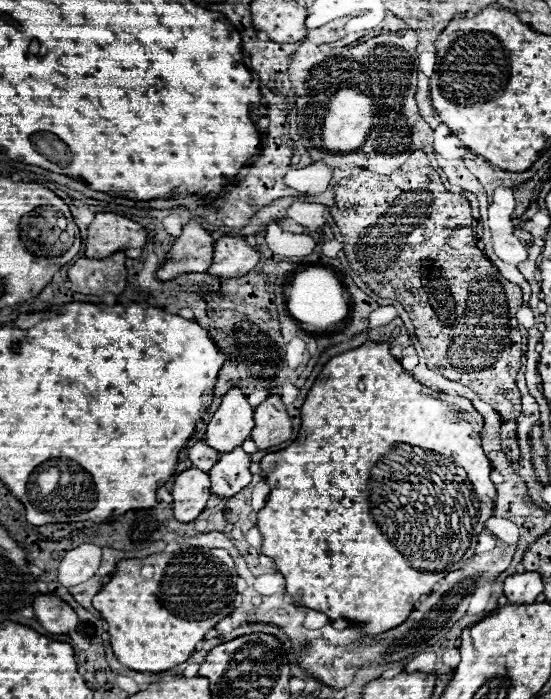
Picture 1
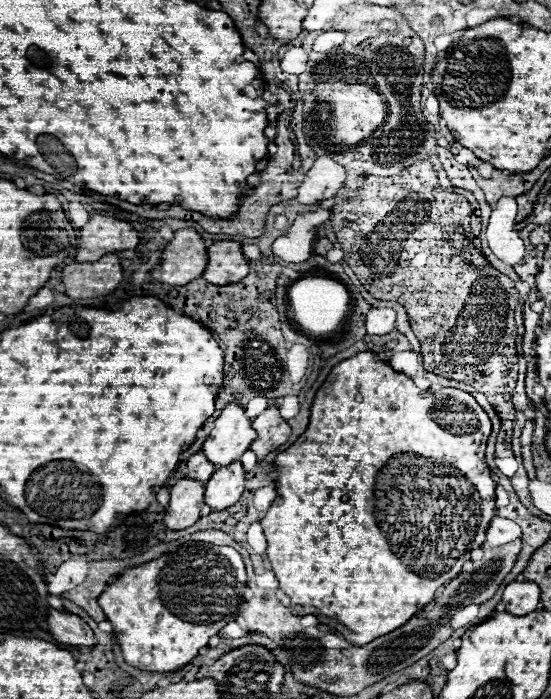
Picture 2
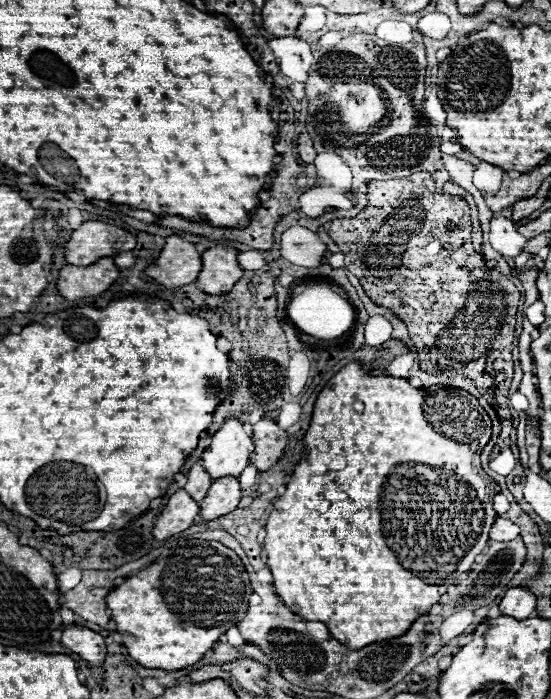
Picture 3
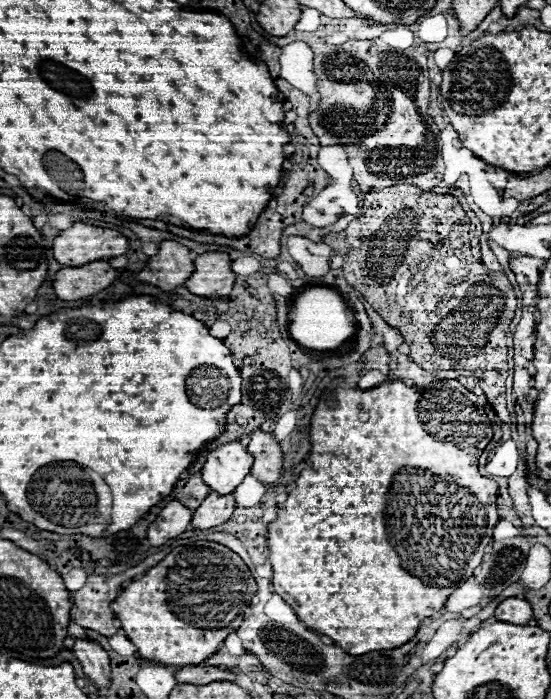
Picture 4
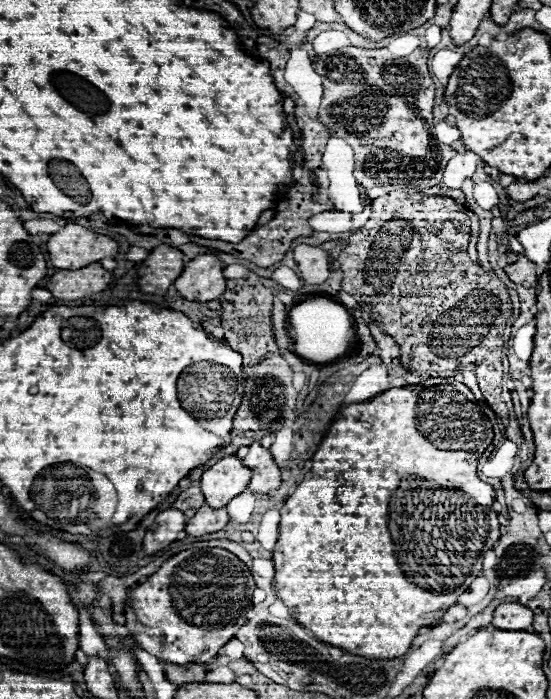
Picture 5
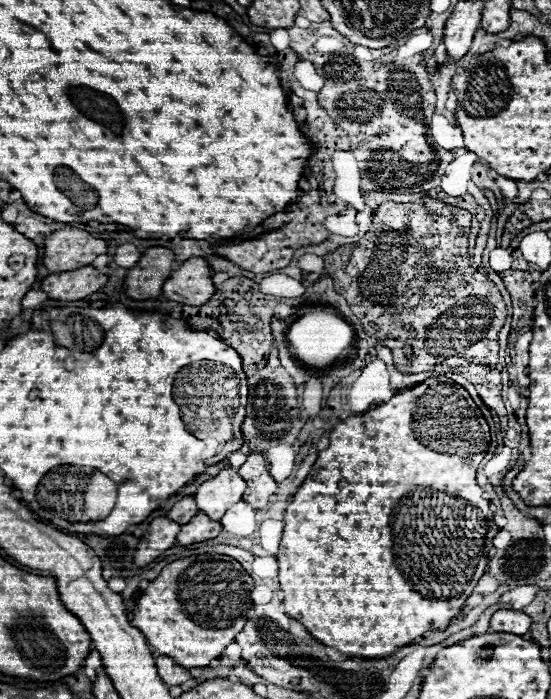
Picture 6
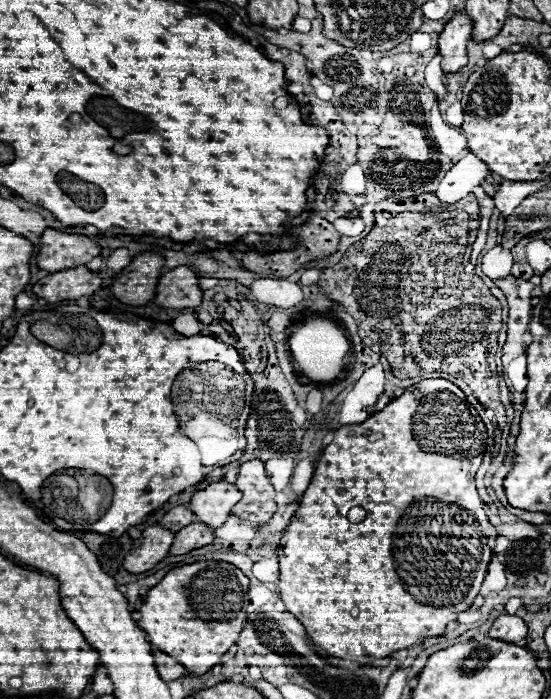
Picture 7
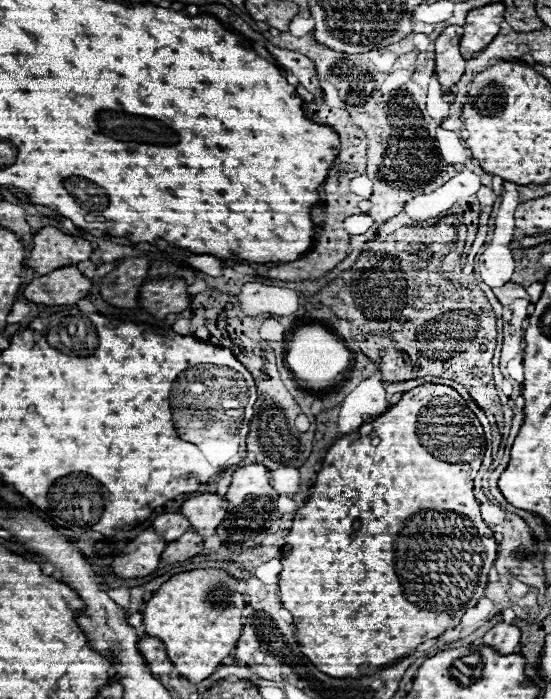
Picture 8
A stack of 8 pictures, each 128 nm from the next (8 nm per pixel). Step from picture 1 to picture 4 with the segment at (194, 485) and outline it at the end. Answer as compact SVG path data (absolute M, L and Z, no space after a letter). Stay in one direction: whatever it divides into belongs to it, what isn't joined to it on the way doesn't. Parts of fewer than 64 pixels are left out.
M172 500L168 506L162 508L158 518L148 528L148 540L152 546L162 546L170 538L176 538L190 526L192 512L184 508L178 500Z

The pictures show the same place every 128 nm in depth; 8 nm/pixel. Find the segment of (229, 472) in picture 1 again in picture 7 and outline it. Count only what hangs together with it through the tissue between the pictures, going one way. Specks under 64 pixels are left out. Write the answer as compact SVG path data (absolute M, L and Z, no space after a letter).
M194 522L194 524L190 524L174 534L174 542L172 542L168 554L170 556L188 554L190 550L204 548L204 546L212 544L212 540L214 540L214 530L200 524L200 522Z

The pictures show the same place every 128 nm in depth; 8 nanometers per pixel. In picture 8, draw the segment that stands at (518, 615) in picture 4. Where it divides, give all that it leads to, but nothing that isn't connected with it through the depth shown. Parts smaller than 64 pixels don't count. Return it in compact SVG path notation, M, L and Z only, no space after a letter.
M496 624L484 634L484 644L492 646L500 654L512 654L520 640L520 630L514 624Z

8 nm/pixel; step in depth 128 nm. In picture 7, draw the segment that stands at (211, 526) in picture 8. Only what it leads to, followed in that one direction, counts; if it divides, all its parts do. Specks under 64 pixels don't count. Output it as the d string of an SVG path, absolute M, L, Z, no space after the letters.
M220 480L210 484L206 490L194 492L190 500L190 510L196 514L198 522L212 528L220 528L238 500L240 492L236 490L236 486Z

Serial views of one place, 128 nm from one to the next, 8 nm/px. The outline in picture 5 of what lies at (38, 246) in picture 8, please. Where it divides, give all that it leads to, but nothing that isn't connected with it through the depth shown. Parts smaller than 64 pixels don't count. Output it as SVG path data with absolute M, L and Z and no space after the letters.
M78 224L64 226L48 240L50 262L56 268L64 270L78 270L80 266L88 266L106 256L114 256L116 252L116 240L102 234L94 234L92 230Z

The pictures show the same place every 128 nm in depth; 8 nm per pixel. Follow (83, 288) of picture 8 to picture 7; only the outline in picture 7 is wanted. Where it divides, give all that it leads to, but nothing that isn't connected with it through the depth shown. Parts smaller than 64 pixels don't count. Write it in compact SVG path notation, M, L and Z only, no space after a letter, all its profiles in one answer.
M78 266L40 278L32 286L32 292L46 302L62 302L90 296L100 288L100 284L102 278L98 278L96 272L90 272L86 266Z

